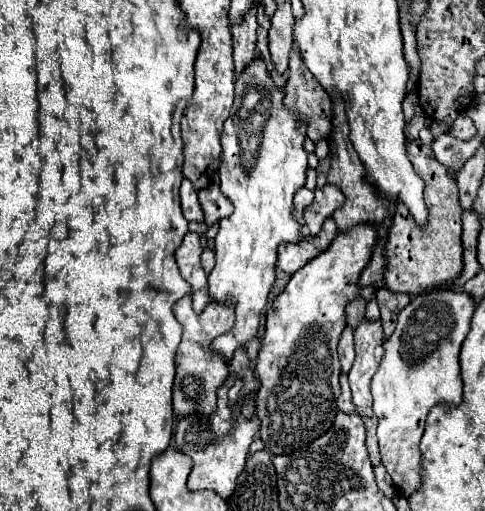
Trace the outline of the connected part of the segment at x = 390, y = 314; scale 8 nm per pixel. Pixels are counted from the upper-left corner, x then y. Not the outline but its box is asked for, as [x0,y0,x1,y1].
[377,286,411,336]

